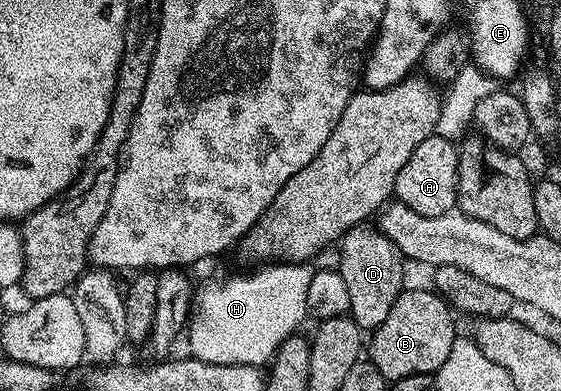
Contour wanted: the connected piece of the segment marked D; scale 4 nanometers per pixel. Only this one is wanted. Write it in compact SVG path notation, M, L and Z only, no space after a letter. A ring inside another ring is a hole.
M356 225L348 228L343 232L338 240L337 248L339 247L339 264L337 270L341 281L345 283L345 290L349 293L349 317L359 326L360 332L370 333L376 327L381 325L381 321L385 321L388 316L389 309L393 307L393 301L399 292L404 290L403 283L403 266L404 260L401 258L399 251L382 235L374 226Z

